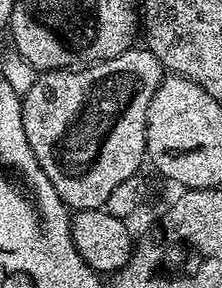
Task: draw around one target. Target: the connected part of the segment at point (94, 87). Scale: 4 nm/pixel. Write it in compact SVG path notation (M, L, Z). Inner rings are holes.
M147 49L136 50L123 51L121 55L108 59L105 63L85 65L79 69L40 73L37 80L34 81L34 85L30 86L30 91L21 98L22 129L26 129L26 141L34 153L34 157L38 157L38 165L42 165L42 173L46 173L46 177L50 177L50 185L54 185L54 189L58 189L58 197L62 197L62 201L73 212L95 211L103 208L106 197L110 197L110 193L114 193L114 189L118 189L118 185L122 185L122 181L126 181L130 176L137 174L141 170L140 166L145 166L148 150L146 145L148 106L158 89L158 85L166 78L166 72L164 66L158 61L158 57L154 57Z

